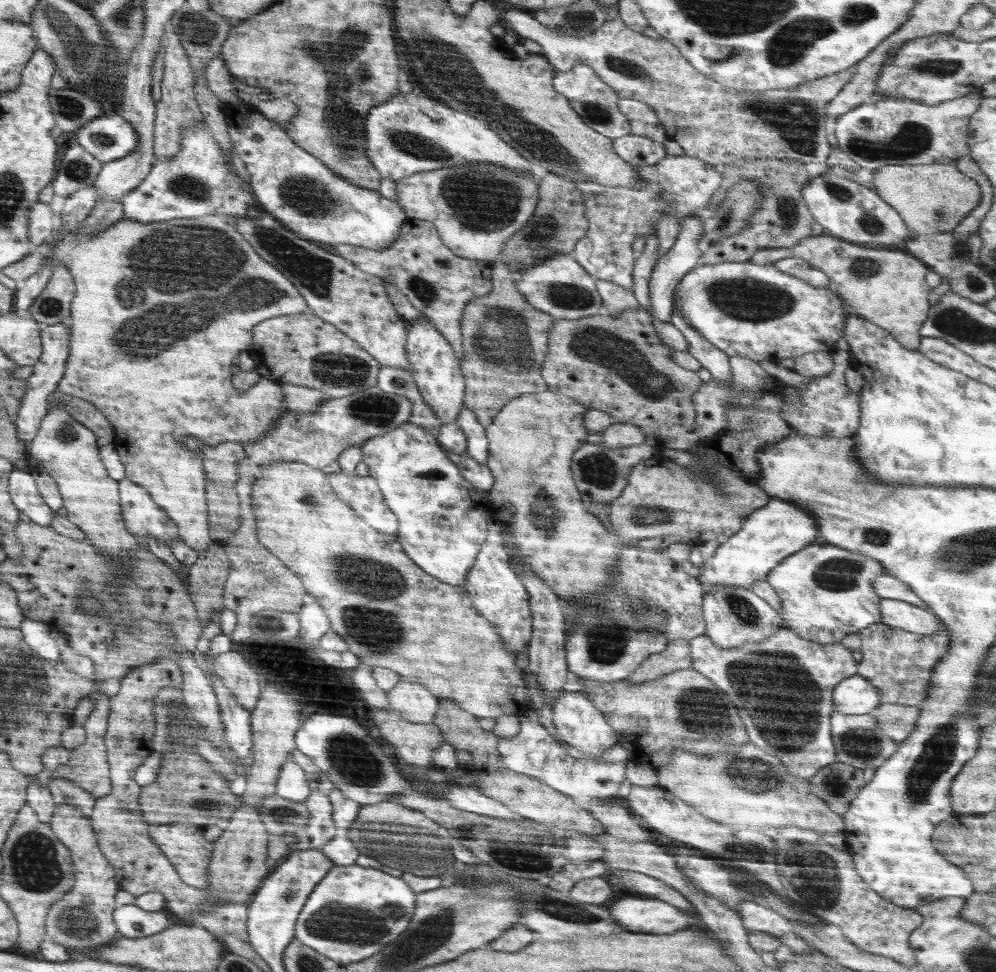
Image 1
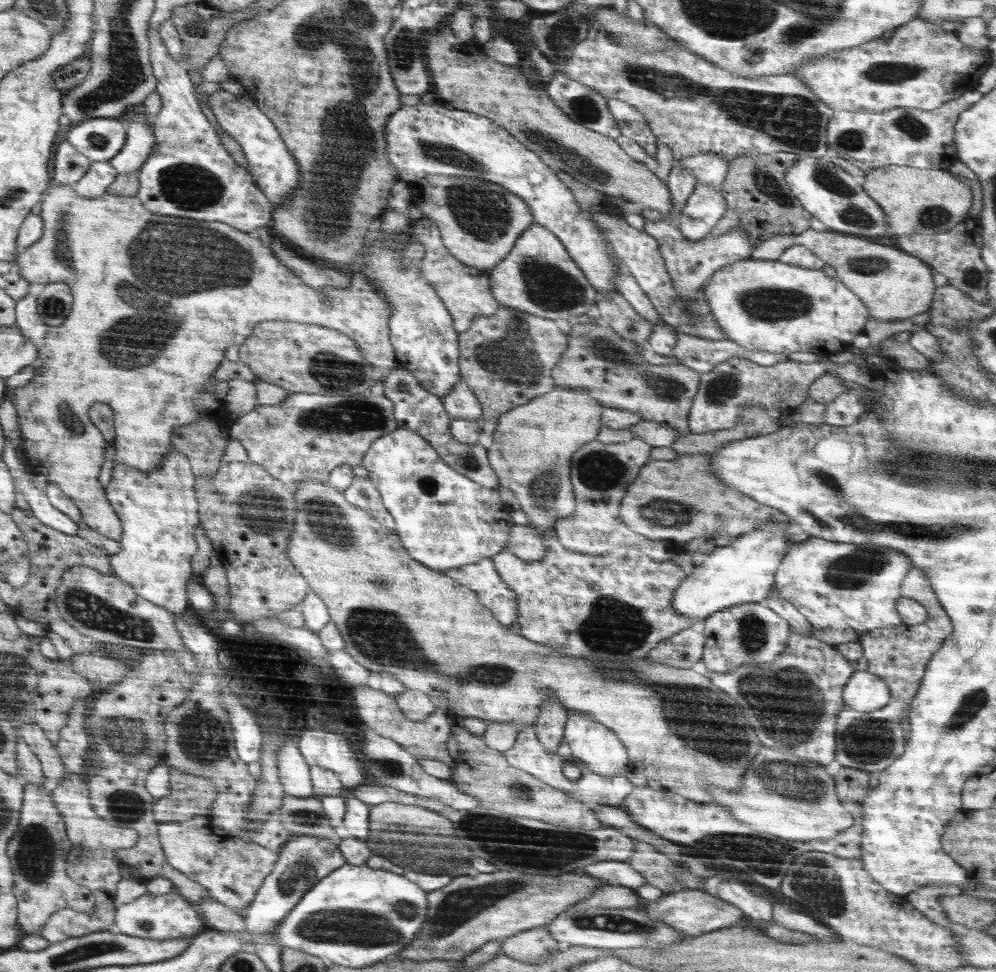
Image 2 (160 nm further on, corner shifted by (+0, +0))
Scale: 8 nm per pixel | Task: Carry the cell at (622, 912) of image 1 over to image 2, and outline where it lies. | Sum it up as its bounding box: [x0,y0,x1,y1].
[644,890,743,936]

